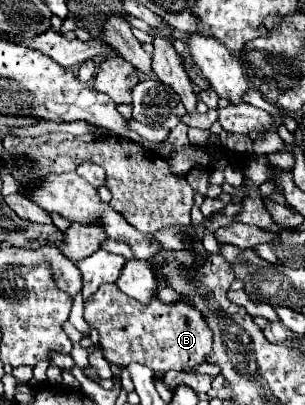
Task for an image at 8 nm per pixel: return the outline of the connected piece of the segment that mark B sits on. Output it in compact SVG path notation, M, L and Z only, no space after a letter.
M116 283L100 285L100 289L86 299L84 319L98 331L104 359L122 369L130 363L142 363L156 373L186 371L202 365L212 353L212 329L196 307L182 301L166 305L158 295L146 305L122 293Z

